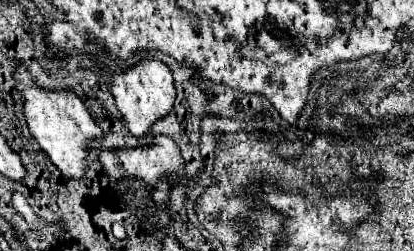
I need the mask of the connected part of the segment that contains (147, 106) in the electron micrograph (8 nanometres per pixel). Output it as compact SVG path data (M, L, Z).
M143 59L125 71L115 71L107 77L107 85L115 97L117 109L123 113L127 129L135 137L145 137L151 125L173 109L175 87L173 87L171 69L159 59Z

